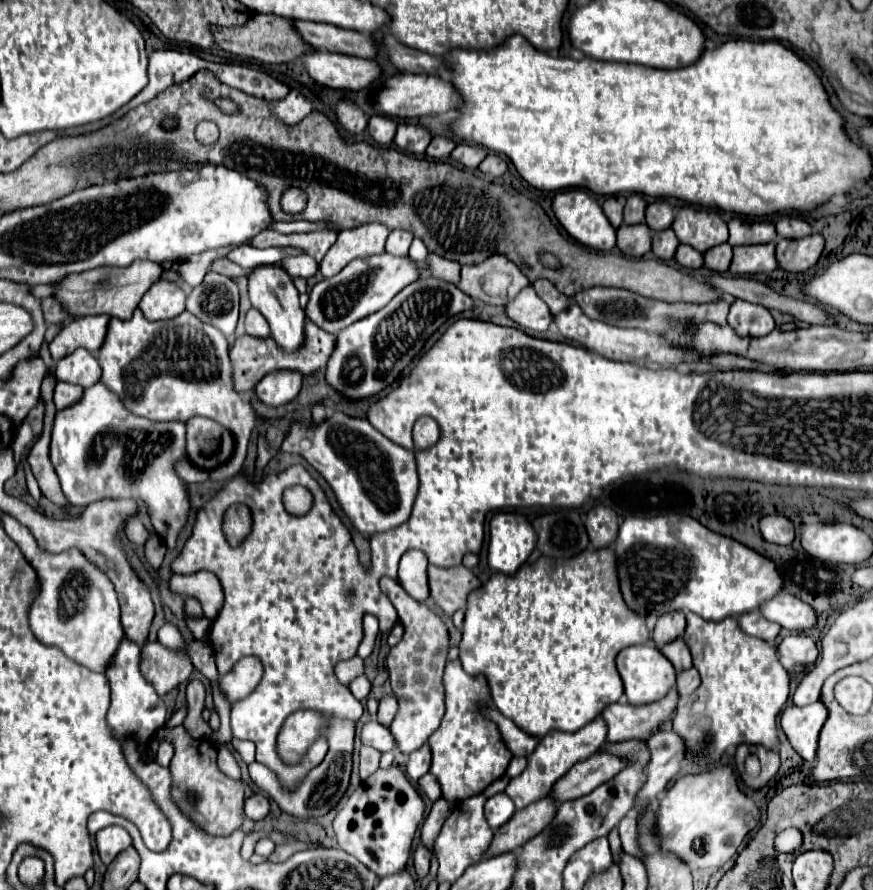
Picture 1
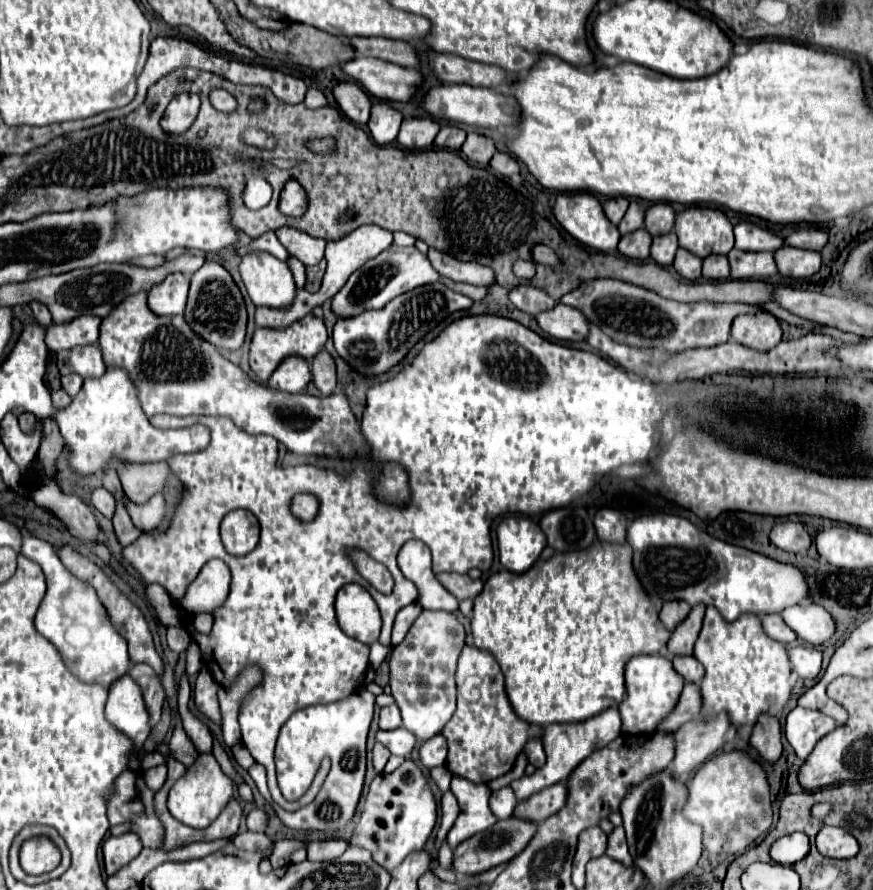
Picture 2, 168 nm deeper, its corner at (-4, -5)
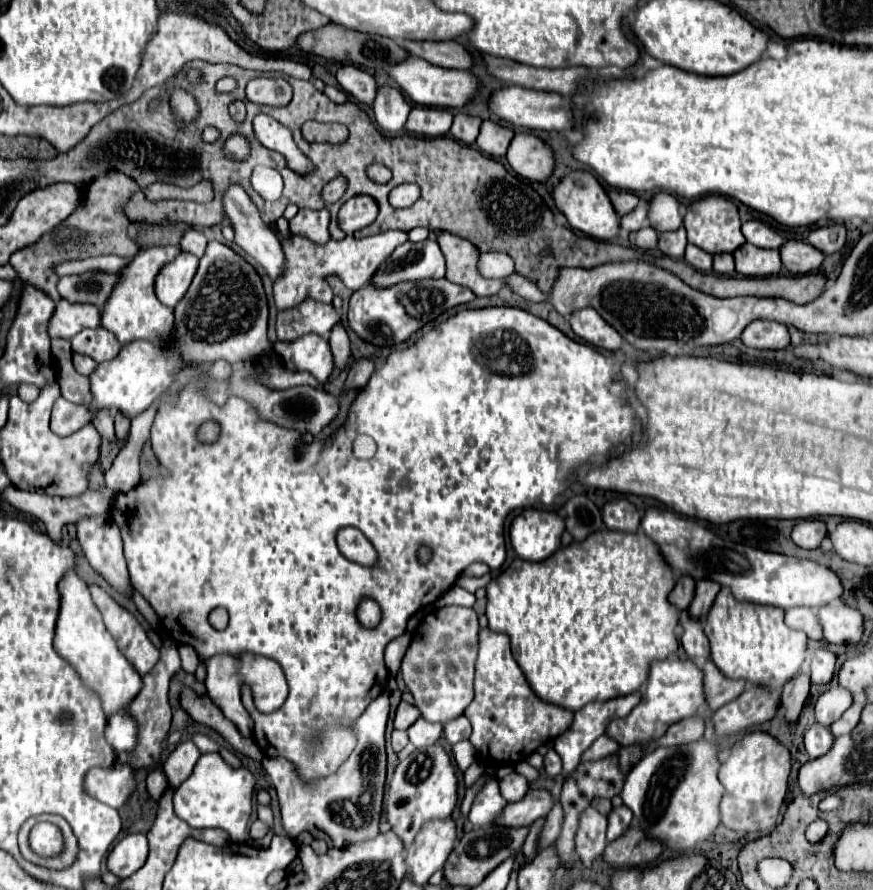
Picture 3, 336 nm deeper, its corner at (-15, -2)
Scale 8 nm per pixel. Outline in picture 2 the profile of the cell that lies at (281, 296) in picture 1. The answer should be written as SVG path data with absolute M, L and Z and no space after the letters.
M264 252L250 254L242 258L240 276L256 306L290 310L296 298L296 284L286 262Z

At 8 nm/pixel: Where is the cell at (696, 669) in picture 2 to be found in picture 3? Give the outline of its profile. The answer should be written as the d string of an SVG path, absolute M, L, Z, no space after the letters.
M681 611L681 645L691 659L709 659L709 641L703 631L701 619L691 619L689 611Z

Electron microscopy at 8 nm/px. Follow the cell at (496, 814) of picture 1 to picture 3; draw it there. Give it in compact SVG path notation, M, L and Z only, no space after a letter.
M513 771L511 775L499 779L499 789L505 801L513 803L525 797L525 793L529 791L529 783L527 779L523 779L523 775L517 775L517 771Z

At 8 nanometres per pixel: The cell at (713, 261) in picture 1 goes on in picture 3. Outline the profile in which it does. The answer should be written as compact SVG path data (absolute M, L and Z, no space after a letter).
M731 253L713 255L713 271L719 275L735 275L735 263Z

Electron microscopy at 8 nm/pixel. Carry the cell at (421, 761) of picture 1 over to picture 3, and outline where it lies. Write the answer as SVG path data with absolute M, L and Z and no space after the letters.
M459 715L457 719L453 719L445 725L445 737L451 745L455 745L463 739L469 739L469 735L471 735L471 723L465 715Z

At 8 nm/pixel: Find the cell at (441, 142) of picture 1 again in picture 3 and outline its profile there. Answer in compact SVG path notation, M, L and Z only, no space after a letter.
M457 113L453 119L453 127L451 127L451 135L467 145L473 145L477 135L479 135L479 127L481 127L481 119L479 117L471 117L465 113Z

